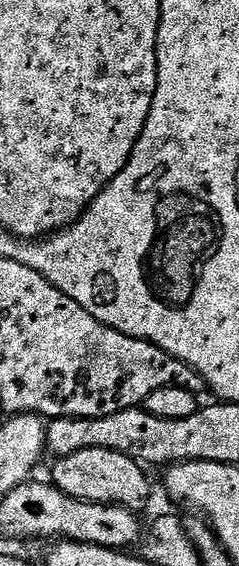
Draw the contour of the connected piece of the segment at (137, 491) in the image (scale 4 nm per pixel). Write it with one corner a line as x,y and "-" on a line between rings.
91,447
75,451
75,455
56,458
52,484
59,491
80,501
98,501
104,505
122,505
134,511
149,497
149,477
144,473
142,462
119,451

